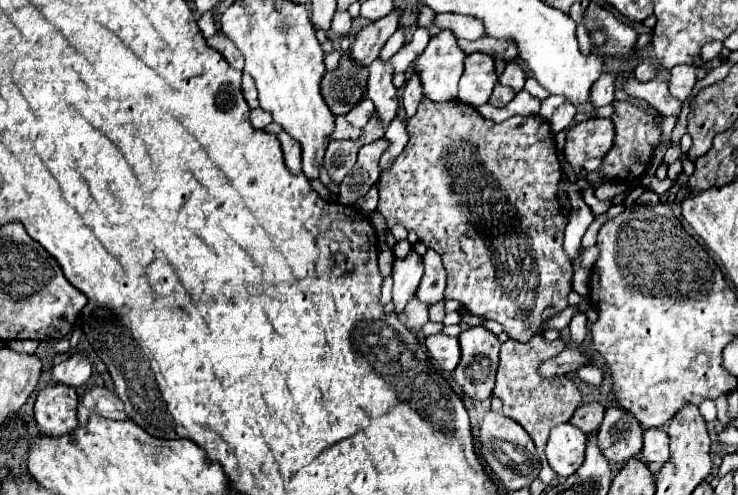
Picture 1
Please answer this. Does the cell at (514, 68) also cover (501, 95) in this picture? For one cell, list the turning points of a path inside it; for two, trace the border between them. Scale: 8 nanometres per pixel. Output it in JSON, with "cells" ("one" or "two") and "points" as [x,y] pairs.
{"cells":"two","points":[[498,82],[502,83],[503,85],[506,85],[507,87],[510,87],[516,94]]}

